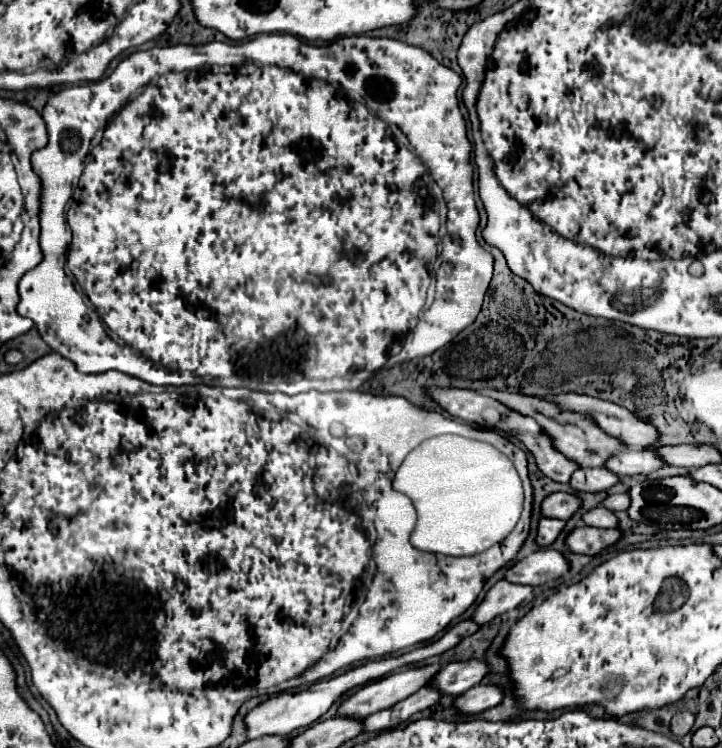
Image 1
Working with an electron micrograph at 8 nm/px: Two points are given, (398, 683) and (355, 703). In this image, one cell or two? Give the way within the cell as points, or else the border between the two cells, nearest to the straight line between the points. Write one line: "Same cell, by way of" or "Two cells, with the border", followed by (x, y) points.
Same cell, by way of (367, 693)

